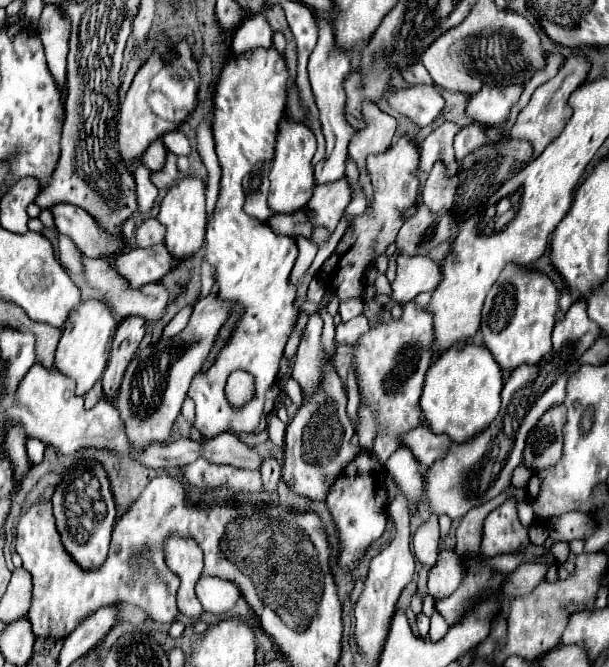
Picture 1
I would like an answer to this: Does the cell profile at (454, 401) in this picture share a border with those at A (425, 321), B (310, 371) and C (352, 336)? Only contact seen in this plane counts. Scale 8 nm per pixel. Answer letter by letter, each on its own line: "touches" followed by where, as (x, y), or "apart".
A: touches (420, 394)
B: apart
C: apart

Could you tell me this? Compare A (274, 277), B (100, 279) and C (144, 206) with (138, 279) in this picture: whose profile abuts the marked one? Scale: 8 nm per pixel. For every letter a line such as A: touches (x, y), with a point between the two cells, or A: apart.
A: apart
B: touches (126, 280)
C: apart

